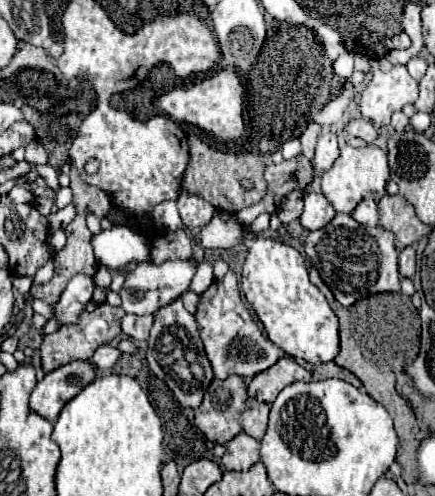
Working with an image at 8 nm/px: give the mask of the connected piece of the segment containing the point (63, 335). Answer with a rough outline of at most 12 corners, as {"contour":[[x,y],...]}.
{"contour":[[110,304],[82,312],[74,326],[44,336],[48,374],[90,360],[120,334],[126,312]]}

